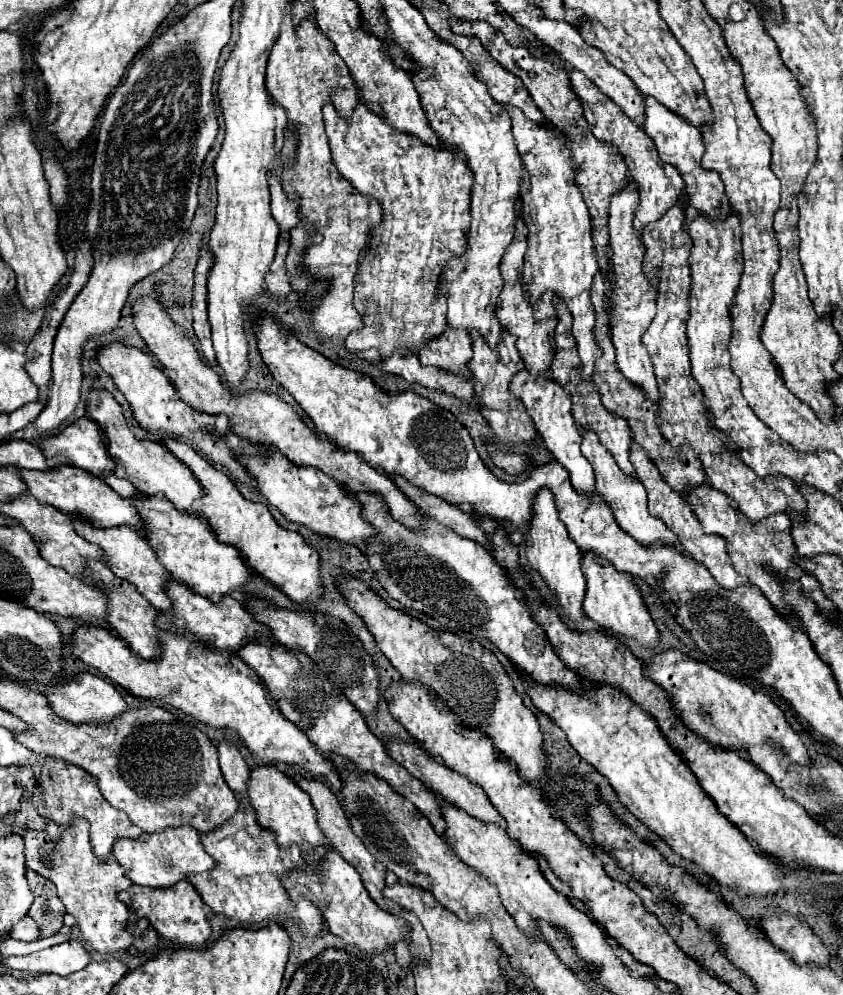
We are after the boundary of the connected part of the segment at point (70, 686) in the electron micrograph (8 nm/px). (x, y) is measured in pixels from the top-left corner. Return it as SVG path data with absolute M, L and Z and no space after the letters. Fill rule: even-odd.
M78 673L70 681L60 683L56 687L50 687L46 693L46 699L52 709L56 709L56 715L64 717L70 723L86 723L86 721L106 721L114 719L116 715L124 713L128 709L126 701L120 697L116 687L92 673Z

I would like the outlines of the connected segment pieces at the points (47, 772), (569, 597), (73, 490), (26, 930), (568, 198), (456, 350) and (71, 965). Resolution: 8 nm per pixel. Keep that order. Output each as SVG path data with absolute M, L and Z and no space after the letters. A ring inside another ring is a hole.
M46 757L34 797L32 797L32 805L38 809L38 813L42 817L52 819L54 823L58 823L62 829L66 829L70 825L70 821L74 819L74 815L84 817L90 821L90 841L94 845L94 853L98 859L110 859L112 855L112 845L116 839L120 837L128 837L128 839L136 839L140 837L140 827L132 825L132 821L128 819L126 813L114 809L100 793L98 783L94 777L90 777L82 767L74 767L64 763L62 759L52 759Z
M548 489L536 491L532 511L534 511L534 515L526 527L526 557L530 561L530 567L536 569L544 577L548 587L556 591L558 603L560 603L564 615L572 621L580 621L584 615L582 601L584 601L584 593L586 593L586 579L580 569L582 551L576 547L576 543L572 543L564 523L560 523L552 491L548 491Z
M60 465L50 471L28 471L20 469L20 477L24 479L28 493L34 495L42 505L52 505L58 511L66 515L78 515L96 527L118 527L118 525L128 525L136 531L140 529L140 515L132 501L120 497L116 491L112 491L100 477L88 475L88 471L80 471L78 467L68 467Z
M24 917L20 923L16 923L16 927L12 927L10 937L18 941L36 941L40 937L40 931L30 917Z
M508 107L508 113L512 119L512 133L518 153L530 177L530 189L520 191L523 203L530 203L530 215L526 217L530 233L528 251L524 257L524 283L532 295L532 303L536 303L538 295L546 289L564 297L574 319L572 335L578 343L578 355L584 367L582 379L590 381L594 373L594 361L602 353L592 331L596 315L590 301L590 285L594 275L600 271L600 265L592 241L590 213L580 189L574 183L576 171L572 167L570 149L564 145L564 135L532 123L516 107Z
M448 327L440 339L432 339L428 347L422 347L418 351L418 357L422 365L434 365L462 377L472 375L466 367L472 357L472 341L468 331L462 327L460 331L452 331L452 327Z
M66 941L24 957L4 957L4 965L22 973L70 975L90 963L90 953L80 941Z

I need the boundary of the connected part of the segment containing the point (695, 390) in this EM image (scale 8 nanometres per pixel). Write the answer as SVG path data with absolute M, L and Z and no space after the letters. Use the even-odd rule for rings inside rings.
M674 205L672 211L666 211L662 219L650 223L642 233L642 243L646 247L644 271L648 271L648 279L658 279L656 285L656 317L646 329L642 343L646 345L650 359L654 363L654 373L658 381L658 417L660 431L670 441L672 447L680 449L680 445L688 443L694 451L698 451L698 459L708 475L708 481L718 491L732 497L740 511L750 521L760 521L772 513L792 513L804 511L806 501L798 493L796 485L790 479L760 479L742 459L734 457L724 443L718 439L716 429L710 425L706 415L704 395L700 385L690 375L690 359L688 359L688 337L686 337L686 319L688 319L688 287L690 287L690 249L692 239L684 227L684 207ZM650 231L658 231L660 237L650 237Z

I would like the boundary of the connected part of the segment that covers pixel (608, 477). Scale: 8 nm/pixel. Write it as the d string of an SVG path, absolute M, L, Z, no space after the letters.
M582 431L582 453L586 455L586 459L590 461L590 465L594 467L594 475L596 475L596 491L598 495L610 505L618 525L630 533L636 541L640 541L642 545L652 545L656 541L664 541L666 545L672 545L672 547L680 547L676 543L676 535L656 517L652 517L648 513L648 499L646 499L646 491L644 491L644 485L636 479L636 477L630 477L630 475L624 475L624 471L620 471L618 463L612 459L612 455L608 455L608 449L600 443L598 435L594 431Z

